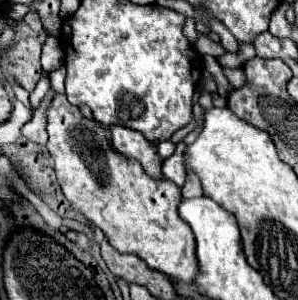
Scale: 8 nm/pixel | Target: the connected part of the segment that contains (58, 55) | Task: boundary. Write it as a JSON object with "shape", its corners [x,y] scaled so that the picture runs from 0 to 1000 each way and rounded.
{"shape":[[[161,123],[141,163],[141,237],[168,250],[181,230],[195,230],[215,203],[215,170],[188,123]]]}

